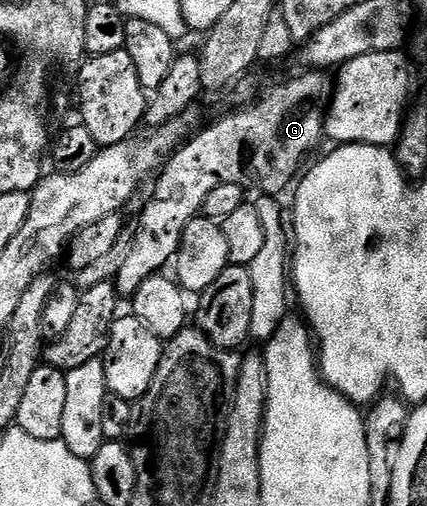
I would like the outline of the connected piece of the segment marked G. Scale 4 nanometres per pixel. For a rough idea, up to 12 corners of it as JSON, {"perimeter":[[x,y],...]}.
{"perimeter":[[336,84],[272,86],[169,154],[116,278],[123,298],[177,258],[220,183],[295,184]]}

